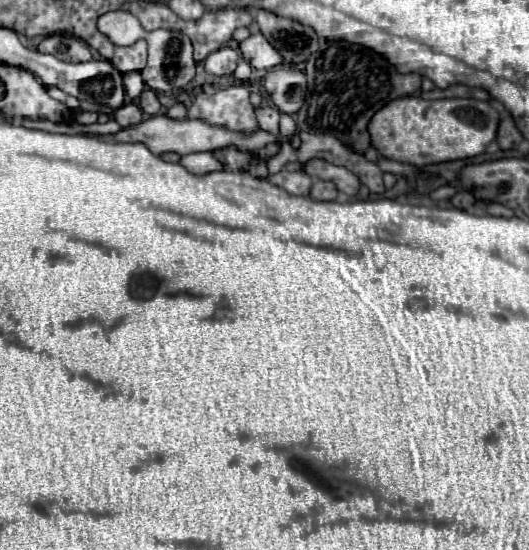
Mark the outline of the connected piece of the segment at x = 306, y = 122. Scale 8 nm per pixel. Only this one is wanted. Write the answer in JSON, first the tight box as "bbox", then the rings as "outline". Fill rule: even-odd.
{"bbox":[297,41,421,153],"outline":[[[321,41],[319,51],[313,53],[313,57],[309,57],[309,61],[307,61],[307,85],[309,87],[307,87],[305,103],[297,113],[299,131],[327,133],[327,135],[341,139],[343,143],[345,143],[345,133],[347,133],[347,141],[353,145],[353,149],[363,153],[371,145],[369,129],[367,129],[371,117],[389,101],[407,97],[413,91],[417,91],[421,87],[421,75],[419,73],[403,75],[389,61],[385,61],[385,57],[381,57],[379,53],[365,49],[361,45],[353,45],[353,43],[345,43],[345,41]]]}

